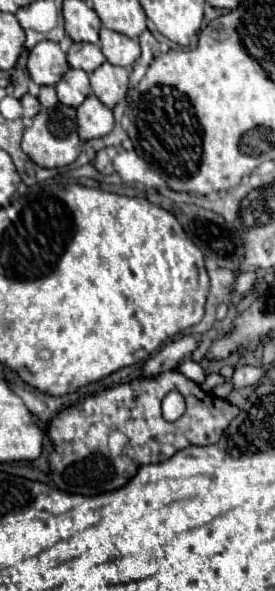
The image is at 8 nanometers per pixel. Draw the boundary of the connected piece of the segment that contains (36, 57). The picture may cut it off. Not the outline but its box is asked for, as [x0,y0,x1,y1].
[28,41,68,85]

